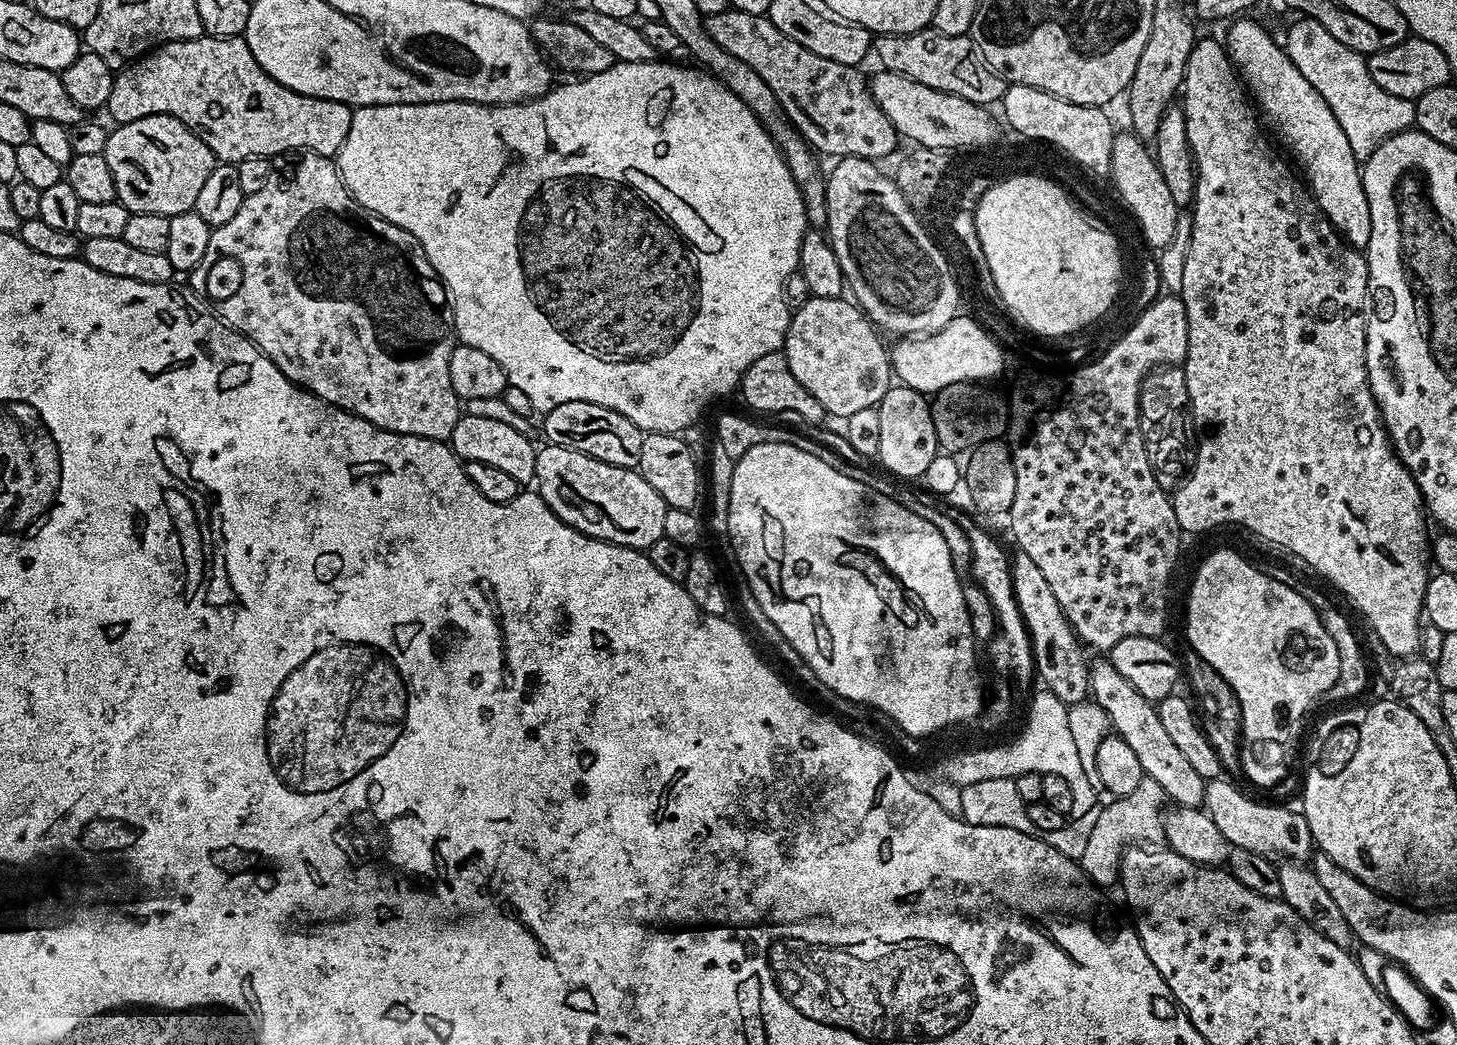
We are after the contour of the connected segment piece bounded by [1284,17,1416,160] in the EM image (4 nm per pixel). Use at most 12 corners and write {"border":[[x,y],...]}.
{"border":[[1299,17],[1285,52],[1357,159],[1415,125],[1363,53]]}

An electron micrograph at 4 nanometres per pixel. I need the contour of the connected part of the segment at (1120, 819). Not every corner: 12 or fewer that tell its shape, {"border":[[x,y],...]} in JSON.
{"border":[[1145,778],[1113,799],[1084,840],[1080,871],[1117,883],[1120,857],[1161,839],[1166,797]]}

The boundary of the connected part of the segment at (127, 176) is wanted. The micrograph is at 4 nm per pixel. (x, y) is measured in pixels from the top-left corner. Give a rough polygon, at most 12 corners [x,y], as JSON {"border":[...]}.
{"border":[[166,114],[116,124],[103,156],[129,213],[195,209],[218,163]]}

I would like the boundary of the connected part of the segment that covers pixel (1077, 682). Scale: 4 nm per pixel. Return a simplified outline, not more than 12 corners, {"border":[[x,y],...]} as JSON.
{"border":[[1025,552],[1012,585],[1035,675],[1067,706],[1085,703],[1090,660],[1050,582]]}

